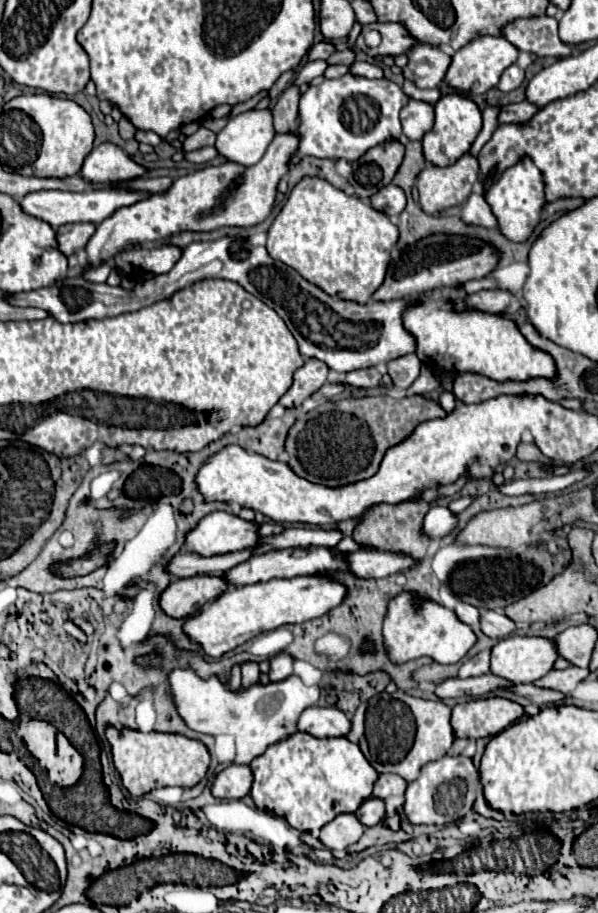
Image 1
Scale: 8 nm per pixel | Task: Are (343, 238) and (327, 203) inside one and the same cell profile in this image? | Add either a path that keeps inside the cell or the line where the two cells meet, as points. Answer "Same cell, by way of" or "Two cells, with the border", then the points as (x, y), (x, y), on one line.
Same cell, by way of (328, 222)

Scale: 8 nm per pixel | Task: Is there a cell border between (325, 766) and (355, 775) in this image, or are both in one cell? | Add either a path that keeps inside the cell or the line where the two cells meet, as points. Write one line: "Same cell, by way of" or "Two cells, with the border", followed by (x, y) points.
Same cell, by way of (340, 777)

